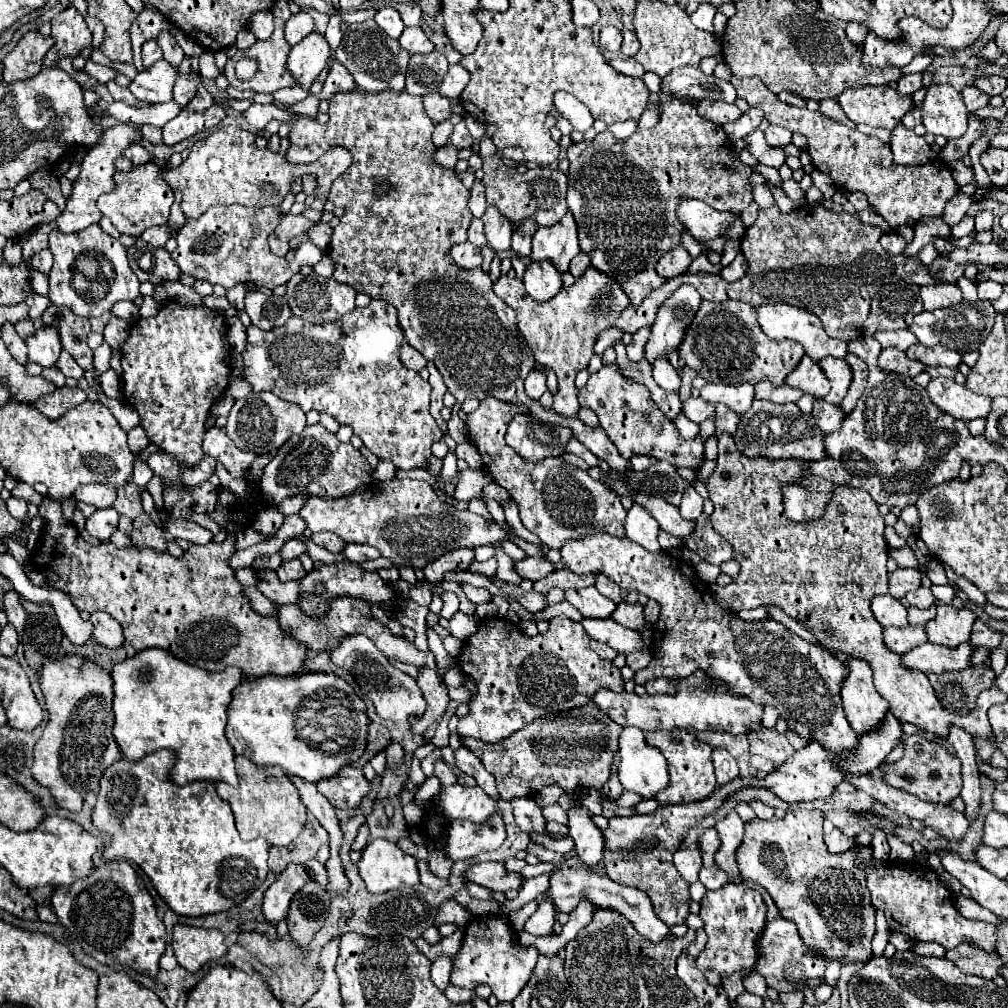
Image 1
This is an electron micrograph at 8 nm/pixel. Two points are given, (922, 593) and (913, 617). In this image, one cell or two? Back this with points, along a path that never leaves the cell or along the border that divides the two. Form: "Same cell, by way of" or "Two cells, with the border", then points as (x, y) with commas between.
Two cells, with the border (911, 606), (919, 607), (920, 609), (926, 609), (926, 607), (931, 607), (932, 605), (935, 605)

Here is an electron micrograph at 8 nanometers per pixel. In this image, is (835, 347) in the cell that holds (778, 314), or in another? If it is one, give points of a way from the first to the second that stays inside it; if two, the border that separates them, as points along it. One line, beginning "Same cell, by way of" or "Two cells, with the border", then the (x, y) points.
Same cell, by way of (821, 349)

